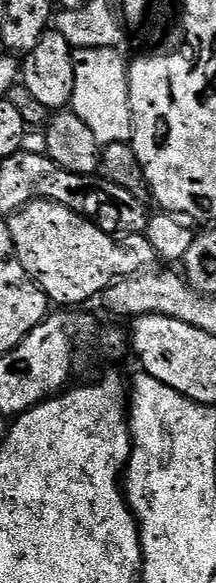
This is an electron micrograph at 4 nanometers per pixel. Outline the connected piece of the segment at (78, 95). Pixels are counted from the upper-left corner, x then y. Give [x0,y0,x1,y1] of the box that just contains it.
[71,47,134,147]

